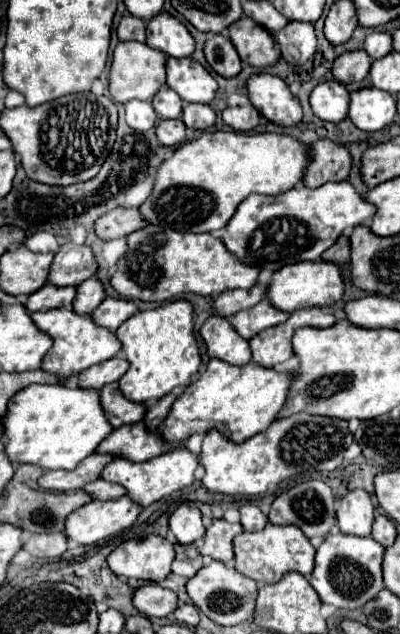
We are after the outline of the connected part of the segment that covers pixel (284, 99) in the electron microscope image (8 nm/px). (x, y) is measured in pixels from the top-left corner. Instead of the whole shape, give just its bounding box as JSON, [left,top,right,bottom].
[248,73,302,127]

